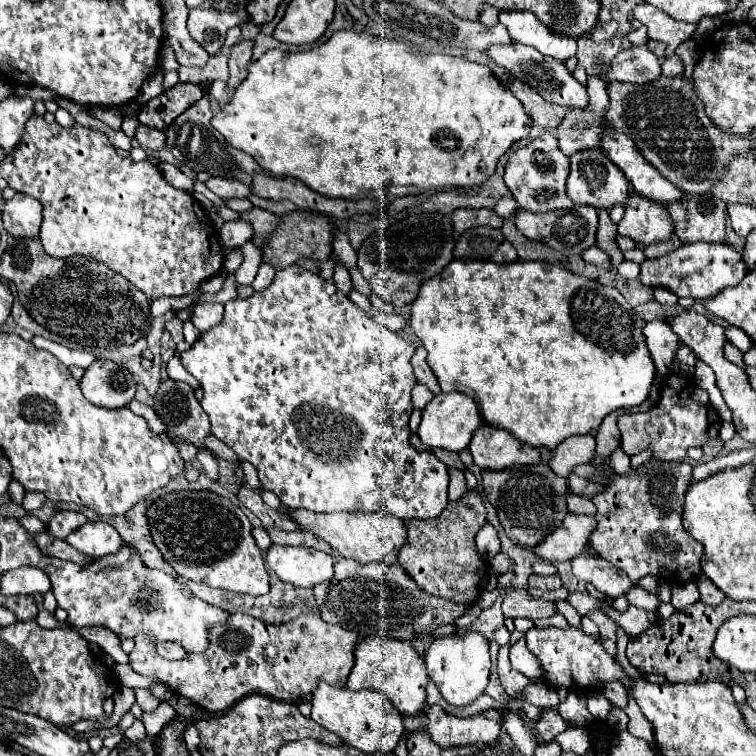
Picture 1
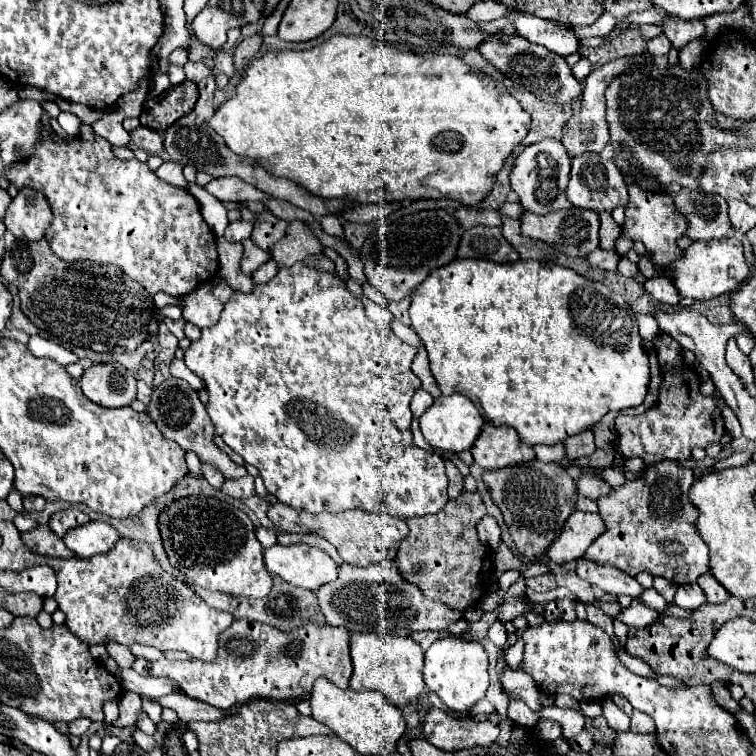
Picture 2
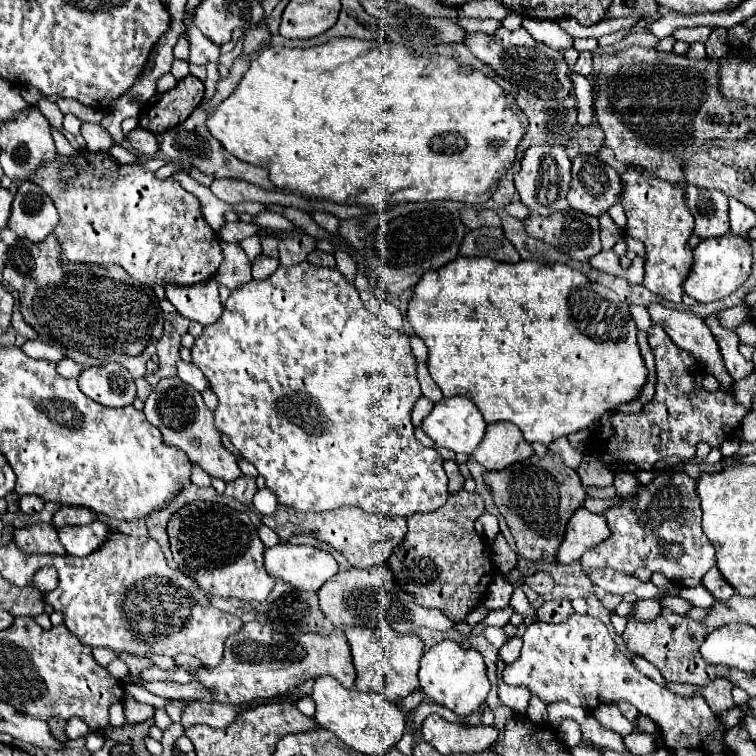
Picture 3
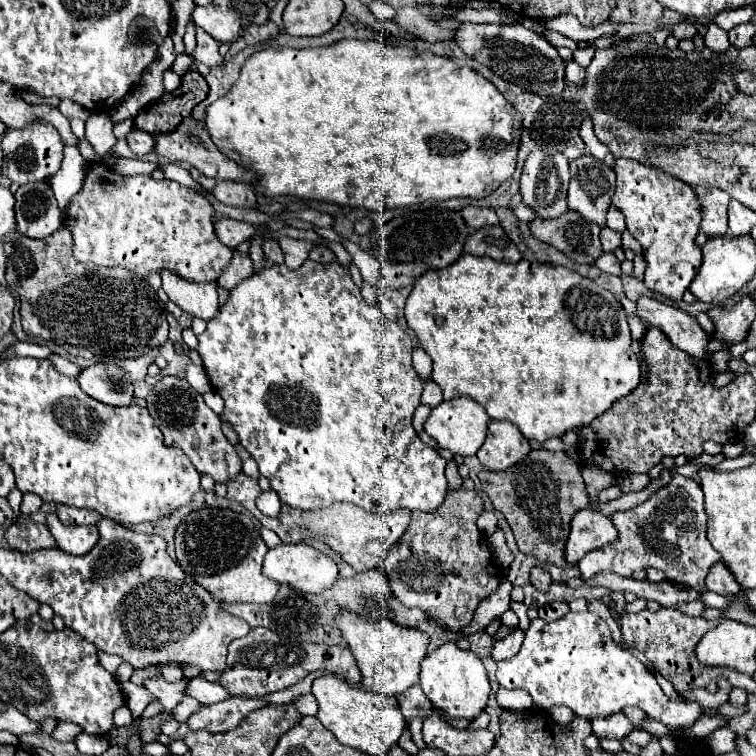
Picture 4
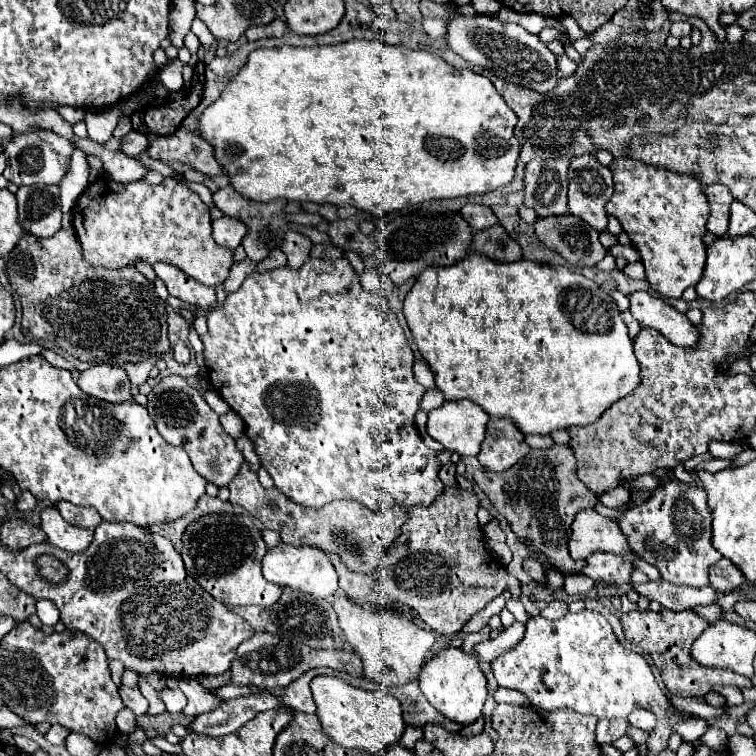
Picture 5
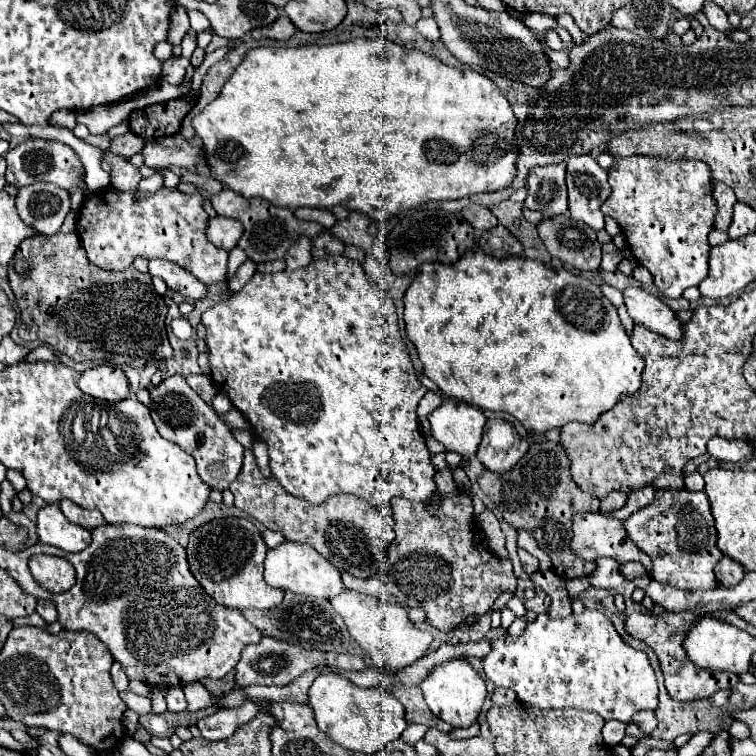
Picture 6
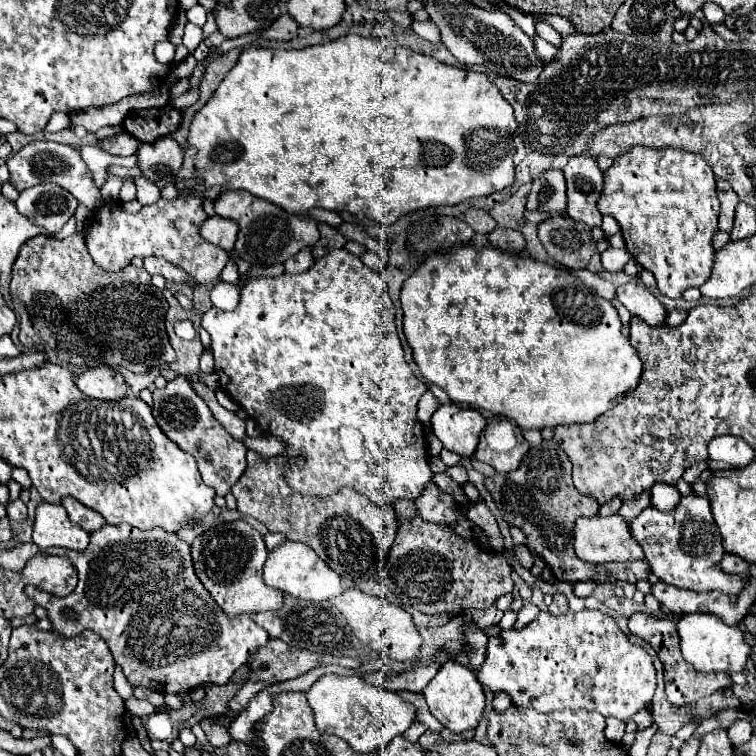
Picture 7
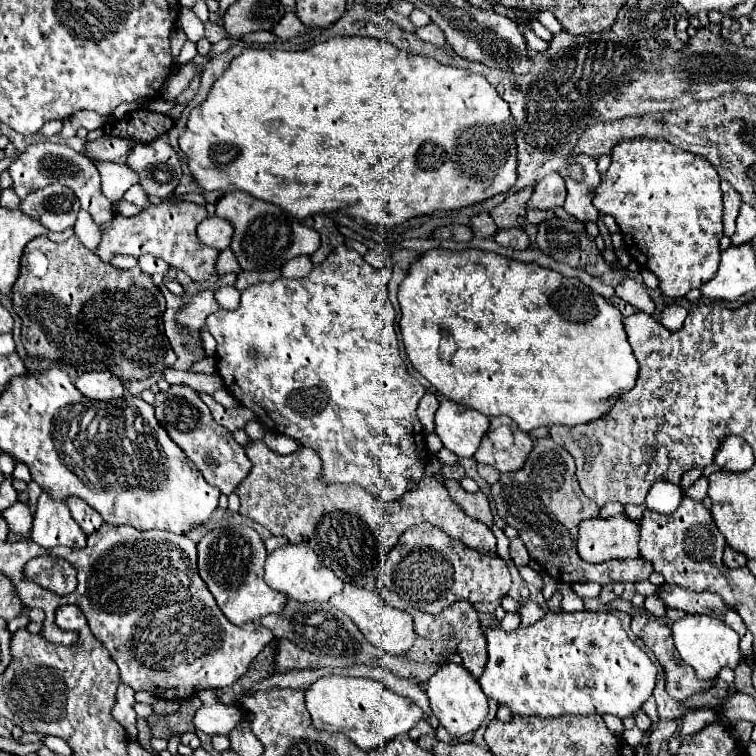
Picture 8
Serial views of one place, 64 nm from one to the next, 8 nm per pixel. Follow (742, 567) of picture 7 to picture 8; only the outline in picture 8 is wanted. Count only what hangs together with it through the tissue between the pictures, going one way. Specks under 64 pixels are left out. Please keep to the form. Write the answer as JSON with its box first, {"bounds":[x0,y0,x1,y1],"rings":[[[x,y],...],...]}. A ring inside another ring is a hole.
{"bounds":[724,548,746,568],"rings":[[[724,548],[724,564],[728,568],[740,568],[740,566],[746,566],[746,556],[740,556],[740,552],[732,552],[732,548]]]}

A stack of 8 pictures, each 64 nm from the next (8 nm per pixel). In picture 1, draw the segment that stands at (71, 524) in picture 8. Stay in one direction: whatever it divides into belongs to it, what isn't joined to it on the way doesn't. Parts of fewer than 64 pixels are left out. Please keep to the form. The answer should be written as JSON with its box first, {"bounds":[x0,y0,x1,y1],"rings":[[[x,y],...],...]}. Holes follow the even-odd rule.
{"bounds":[66,520,122,558],"rings":[[[102,520],[86,522],[84,526],[76,528],[66,538],[66,542],[90,558],[100,558],[100,556],[112,554],[122,546],[120,534],[108,522],[102,522]]]}

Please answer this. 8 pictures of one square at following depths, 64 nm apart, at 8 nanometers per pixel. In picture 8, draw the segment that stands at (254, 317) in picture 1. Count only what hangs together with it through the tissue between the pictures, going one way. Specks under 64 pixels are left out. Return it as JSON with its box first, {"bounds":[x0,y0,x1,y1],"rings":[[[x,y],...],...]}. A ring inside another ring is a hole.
{"bounds":[206,246,428,502],"rings":[[[338,246],[304,280],[278,278],[272,284],[262,282],[262,284],[250,286],[250,288],[246,288],[242,292],[240,306],[236,310],[218,310],[218,312],[210,314],[208,320],[206,320],[208,332],[218,342],[216,368],[218,368],[218,374],[220,374],[220,360],[222,360],[222,374],[220,374],[220,378],[222,378],[224,386],[228,388],[228,392],[232,392],[232,396],[242,406],[250,408],[256,414],[256,418],[260,420],[260,424],[266,424],[272,430],[294,438],[300,446],[314,448],[320,454],[320,458],[322,458],[322,466],[324,466],[322,472],[324,472],[324,480],[326,482],[360,484],[362,488],[366,488],[380,502],[398,500],[404,492],[416,488],[416,484],[424,476],[424,466],[426,466],[426,456],[428,456],[428,452],[424,448],[422,424],[420,424],[418,414],[416,414],[418,404],[420,404],[422,396],[426,394],[426,388],[414,376],[410,376],[406,364],[400,358],[398,336],[396,336],[396,326],[394,326],[396,310],[394,310],[392,302],[388,300],[388,288],[386,288],[388,280],[390,280],[390,272],[388,270],[374,270],[356,250],[350,250],[346,246]],[[250,348],[254,348],[258,352],[258,360],[256,362],[248,354]]]}

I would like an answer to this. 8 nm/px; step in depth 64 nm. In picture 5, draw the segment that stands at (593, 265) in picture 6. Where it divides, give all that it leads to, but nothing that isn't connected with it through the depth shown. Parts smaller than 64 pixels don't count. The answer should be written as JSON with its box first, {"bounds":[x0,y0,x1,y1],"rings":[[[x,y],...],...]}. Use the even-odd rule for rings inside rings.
{"bounds":[534,214,606,268],"rings":[[[572,214],[540,218],[534,228],[540,242],[552,252],[558,252],[572,266],[592,268],[606,256],[606,248],[598,240],[598,230]]]}

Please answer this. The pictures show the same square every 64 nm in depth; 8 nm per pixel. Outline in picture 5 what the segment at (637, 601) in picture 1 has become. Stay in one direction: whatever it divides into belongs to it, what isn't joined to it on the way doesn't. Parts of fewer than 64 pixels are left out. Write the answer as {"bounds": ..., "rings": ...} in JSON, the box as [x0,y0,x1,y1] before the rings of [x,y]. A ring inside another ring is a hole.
{"bounds":[694,604,724,622],"rings":[[[710,604],[710,606],[700,606],[694,610],[696,614],[704,616],[708,622],[716,622],[720,618],[724,618],[724,610],[718,606],[718,604]]]}

